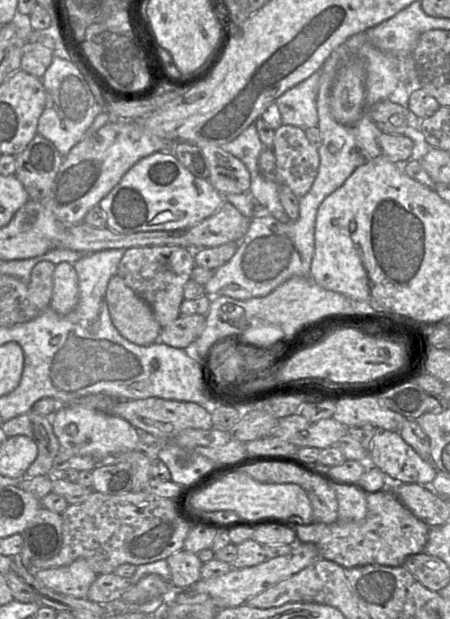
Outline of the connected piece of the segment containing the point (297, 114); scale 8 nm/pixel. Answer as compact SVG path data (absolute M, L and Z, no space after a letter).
M320 71L284 92L274 103L277 105L283 125L303 130L317 127L317 94L320 87Z

